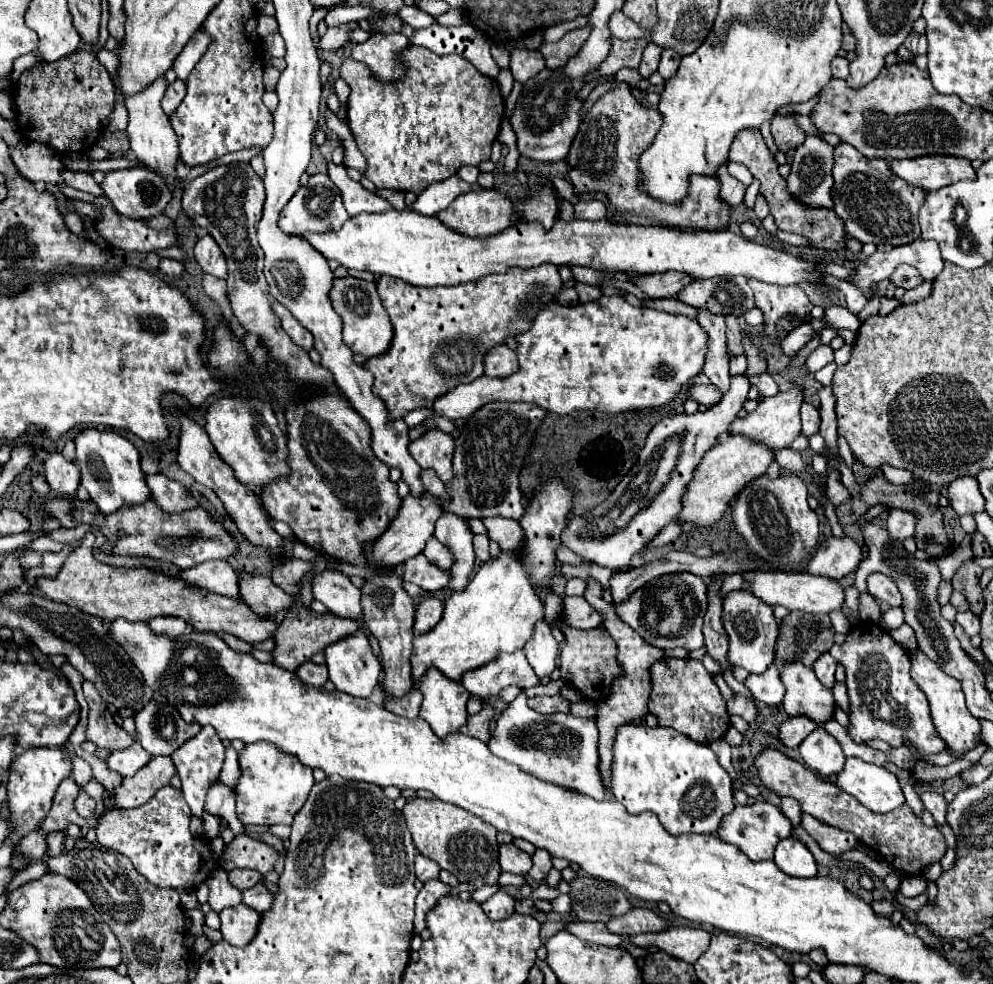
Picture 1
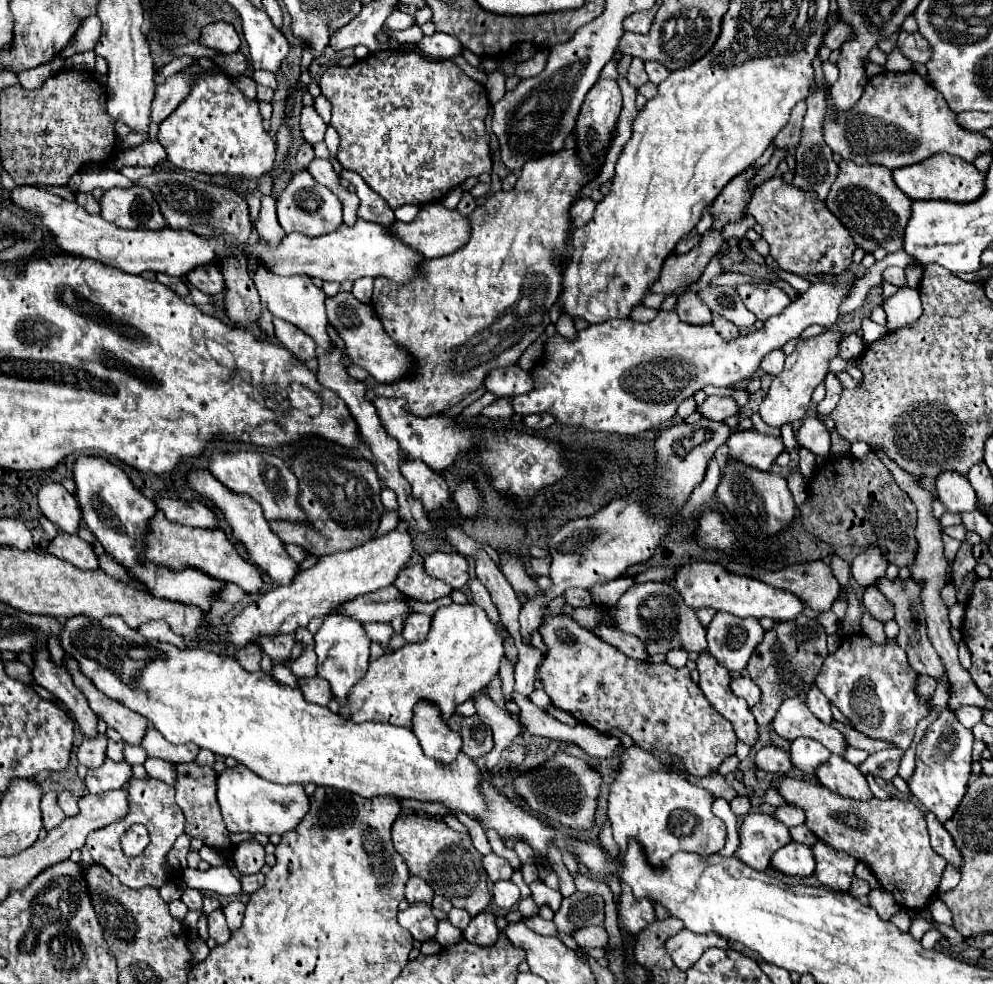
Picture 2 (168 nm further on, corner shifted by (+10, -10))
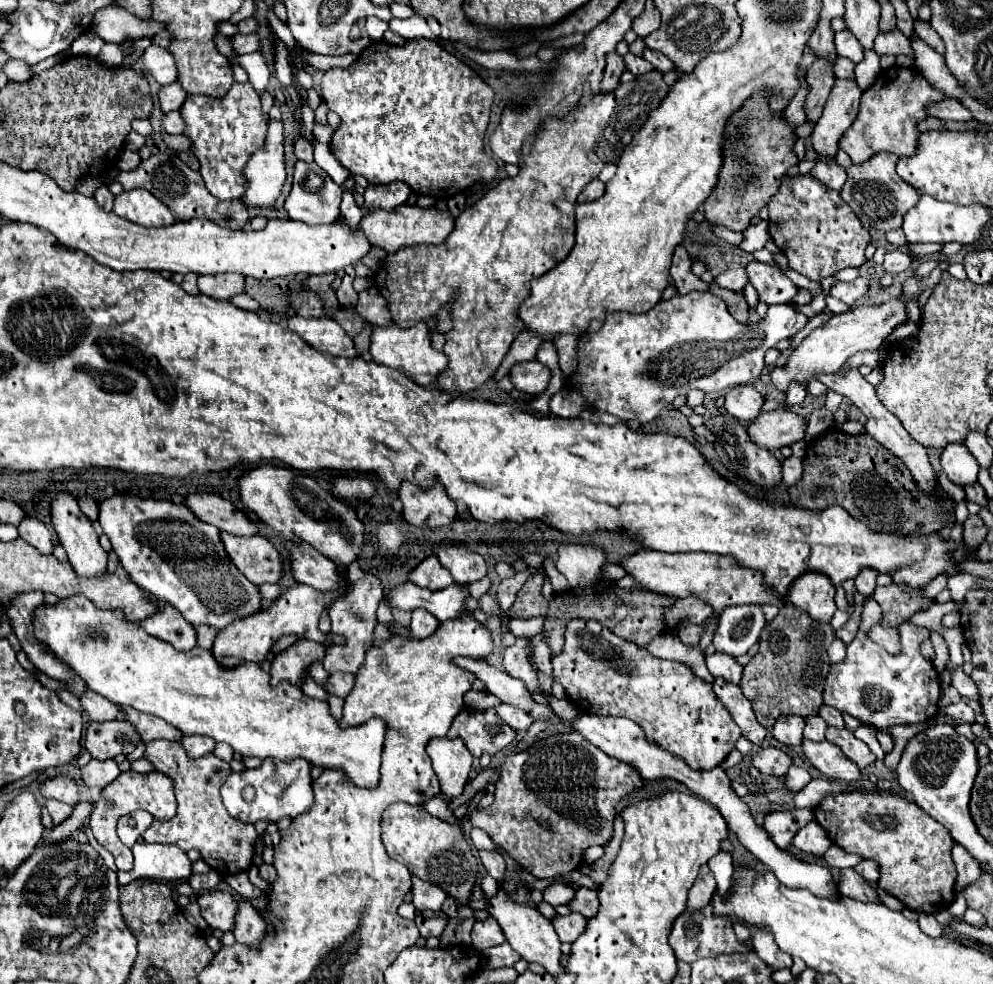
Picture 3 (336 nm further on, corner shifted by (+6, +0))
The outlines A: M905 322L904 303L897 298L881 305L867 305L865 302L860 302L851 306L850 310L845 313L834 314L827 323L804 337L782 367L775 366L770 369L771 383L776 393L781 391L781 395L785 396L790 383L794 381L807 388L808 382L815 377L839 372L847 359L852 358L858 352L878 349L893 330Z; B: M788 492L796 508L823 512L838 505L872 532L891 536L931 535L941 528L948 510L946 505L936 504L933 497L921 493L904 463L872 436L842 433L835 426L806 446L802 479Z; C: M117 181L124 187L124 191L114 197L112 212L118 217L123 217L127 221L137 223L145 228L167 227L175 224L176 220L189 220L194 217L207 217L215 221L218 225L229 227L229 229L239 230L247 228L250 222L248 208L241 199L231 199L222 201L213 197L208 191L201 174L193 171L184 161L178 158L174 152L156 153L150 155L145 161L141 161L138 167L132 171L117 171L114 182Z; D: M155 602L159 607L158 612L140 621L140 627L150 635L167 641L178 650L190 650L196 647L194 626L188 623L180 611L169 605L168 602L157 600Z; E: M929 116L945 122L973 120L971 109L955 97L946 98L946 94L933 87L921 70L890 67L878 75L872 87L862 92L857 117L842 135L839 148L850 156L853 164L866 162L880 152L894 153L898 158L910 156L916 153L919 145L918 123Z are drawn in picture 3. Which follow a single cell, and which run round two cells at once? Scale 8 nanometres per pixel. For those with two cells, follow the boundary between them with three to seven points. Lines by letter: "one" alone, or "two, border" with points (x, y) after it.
A: one
B: one
C: two, border (124, 190), (137, 187), (149, 190), (177, 219)
D: one
E: two, border (947, 98), (932, 103), (927, 108), (929, 115)

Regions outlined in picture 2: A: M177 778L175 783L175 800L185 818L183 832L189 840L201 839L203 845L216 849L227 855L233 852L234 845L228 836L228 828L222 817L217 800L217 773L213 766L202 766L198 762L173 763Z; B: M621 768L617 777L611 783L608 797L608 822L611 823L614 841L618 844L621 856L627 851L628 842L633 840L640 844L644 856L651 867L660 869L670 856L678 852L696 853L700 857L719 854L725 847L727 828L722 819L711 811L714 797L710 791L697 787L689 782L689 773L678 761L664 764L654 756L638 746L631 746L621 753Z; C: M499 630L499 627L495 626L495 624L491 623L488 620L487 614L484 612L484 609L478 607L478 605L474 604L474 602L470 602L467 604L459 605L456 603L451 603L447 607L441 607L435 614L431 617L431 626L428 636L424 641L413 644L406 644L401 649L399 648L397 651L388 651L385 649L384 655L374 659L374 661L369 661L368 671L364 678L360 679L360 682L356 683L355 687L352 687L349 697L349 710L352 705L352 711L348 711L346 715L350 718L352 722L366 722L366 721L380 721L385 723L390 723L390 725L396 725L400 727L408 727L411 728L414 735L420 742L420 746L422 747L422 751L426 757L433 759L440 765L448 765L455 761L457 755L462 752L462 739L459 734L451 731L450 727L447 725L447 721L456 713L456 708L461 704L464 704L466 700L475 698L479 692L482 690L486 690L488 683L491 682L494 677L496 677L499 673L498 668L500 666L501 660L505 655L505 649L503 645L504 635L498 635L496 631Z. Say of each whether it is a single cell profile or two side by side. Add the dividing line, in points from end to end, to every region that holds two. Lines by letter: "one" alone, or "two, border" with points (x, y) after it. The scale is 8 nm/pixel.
A: one
B: one
C: two, border (446, 722), (431, 702), (420, 700), (413, 708), (411, 728)

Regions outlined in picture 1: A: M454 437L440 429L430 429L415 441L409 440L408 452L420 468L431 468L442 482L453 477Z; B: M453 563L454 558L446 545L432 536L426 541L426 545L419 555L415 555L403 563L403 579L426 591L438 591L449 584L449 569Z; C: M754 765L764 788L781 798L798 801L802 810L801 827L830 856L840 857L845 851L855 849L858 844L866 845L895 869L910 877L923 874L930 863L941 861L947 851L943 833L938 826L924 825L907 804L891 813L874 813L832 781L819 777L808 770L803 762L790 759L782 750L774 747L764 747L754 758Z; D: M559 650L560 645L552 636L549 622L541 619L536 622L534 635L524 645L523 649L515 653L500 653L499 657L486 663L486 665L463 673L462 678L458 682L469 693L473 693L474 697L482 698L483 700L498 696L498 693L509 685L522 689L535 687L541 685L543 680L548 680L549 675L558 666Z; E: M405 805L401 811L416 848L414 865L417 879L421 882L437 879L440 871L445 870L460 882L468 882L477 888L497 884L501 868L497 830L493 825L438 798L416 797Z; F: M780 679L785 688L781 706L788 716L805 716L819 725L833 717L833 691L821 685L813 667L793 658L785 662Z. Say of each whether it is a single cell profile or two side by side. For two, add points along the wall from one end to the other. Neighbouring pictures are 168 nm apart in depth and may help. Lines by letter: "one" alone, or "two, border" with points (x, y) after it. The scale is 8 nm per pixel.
A: one
B: two, border (421, 551), (431, 562), (442, 569), (448, 570)
C: two, border (802, 811), (809, 812), (836, 828), (851, 832), (859, 843)
D: two, border (523, 649), (525, 659), (543, 679)
E: two, border (416, 852), (418, 851), (432, 859), (441, 869)
F: one

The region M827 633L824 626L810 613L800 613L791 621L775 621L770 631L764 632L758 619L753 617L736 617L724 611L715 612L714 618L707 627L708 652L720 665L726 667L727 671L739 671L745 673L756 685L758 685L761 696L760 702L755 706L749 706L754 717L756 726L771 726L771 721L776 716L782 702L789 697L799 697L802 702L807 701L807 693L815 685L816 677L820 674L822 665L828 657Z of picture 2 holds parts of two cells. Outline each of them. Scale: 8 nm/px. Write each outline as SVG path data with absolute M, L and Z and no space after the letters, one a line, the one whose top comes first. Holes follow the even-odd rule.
M715 612L707 627L708 652L727 671L744 673L756 645L764 638L758 619Z
M807 612L800 613L791 621L775 621L774 627L765 632L744 672L761 691L760 702L755 703L755 706L749 706L756 726L771 726L771 721L782 702L789 697L799 697L802 702L807 701L807 693L812 685L815 685L816 677L829 655L826 638L824 626L818 618Z

